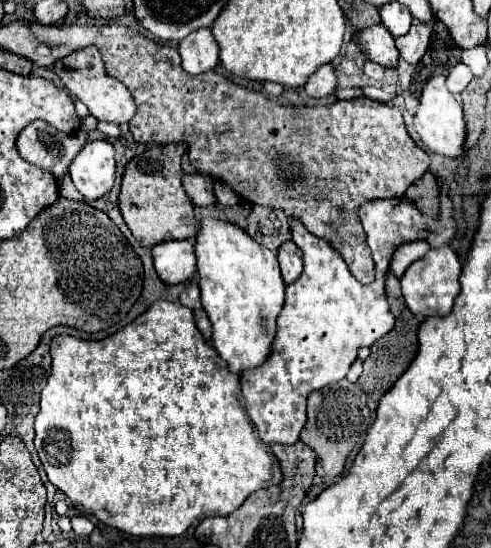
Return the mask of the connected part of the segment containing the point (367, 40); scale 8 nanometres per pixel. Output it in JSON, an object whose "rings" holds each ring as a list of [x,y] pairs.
{"rings":[[[374,25],[368,29],[358,31],[352,41],[360,47],[362,55],[368,61],[374,61],[382,67],[396,67],[398,63],[398,51],[394,45],[394,37],[384,25]]]}

